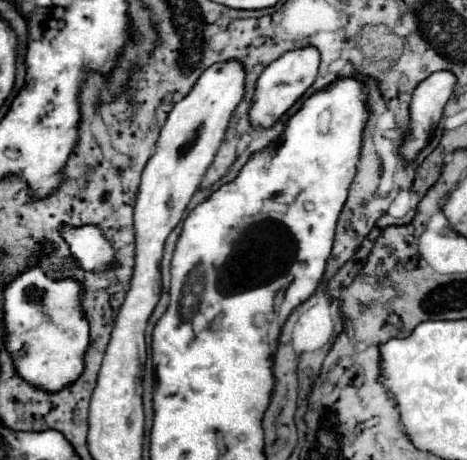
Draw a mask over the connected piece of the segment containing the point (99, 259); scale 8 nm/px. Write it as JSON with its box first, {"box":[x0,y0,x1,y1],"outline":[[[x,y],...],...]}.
{"box":[63,226,115,270],"outline":[[[97,226],[63,228],[63,238],[69,242],[71,254],[81,262],[81,268],[97,270],[115,262],[113,248]]]}

